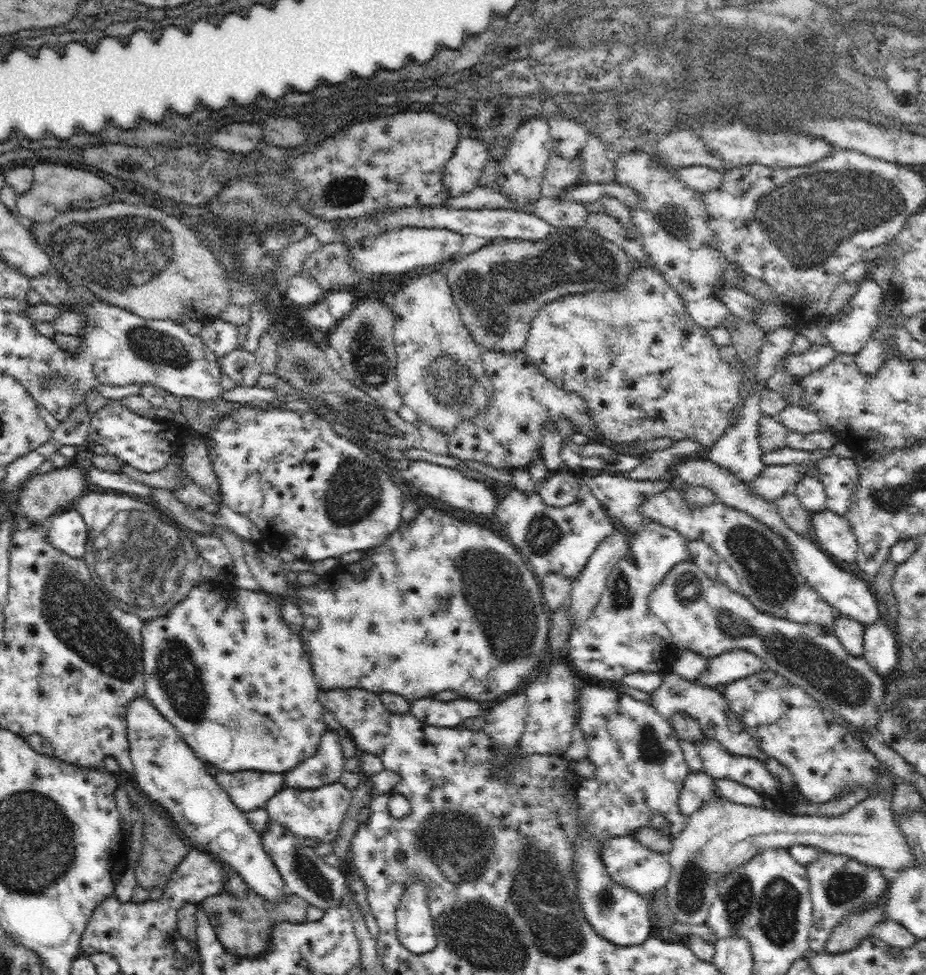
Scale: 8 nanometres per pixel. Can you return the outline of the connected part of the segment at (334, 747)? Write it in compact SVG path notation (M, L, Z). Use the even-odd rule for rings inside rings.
M325 729L316 754L284 773L284 786L308 790L338 781L347 760L342 752L343 734L342 730Z

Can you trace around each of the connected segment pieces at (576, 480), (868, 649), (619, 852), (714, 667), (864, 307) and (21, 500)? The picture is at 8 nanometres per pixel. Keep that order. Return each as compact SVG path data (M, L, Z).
M554 473L538 487L538 493L546 506L565 507L572 504L580 492L580 473Z
M885 620L863 626L863 655L872 669L885 677L898 668L898 635Z
M630 835L602 841L599 853L605 871L610 875L610 878L613 878L620 886L626 886L638 894L648 896L655 890L664 888L670 878L669 853L650 850Z
M734 649L710 658L704 676L698 678L696 683L710 687L727 685L762 670L768 670L764 659L748 650Z
M866 277L859 282L858 290L845 313L824 327L823 335L837 354L855 356L871 340L879 323L882 293L882 288Z
M64 466L62 468L54 468L47 473L40 472L34 474L21 485L18 494L18 509L24 513L31 526L47 525L48 518L51 514L58 512L58 508L64 508L66 504L70 504L74 498L78 498L84 490L85 472L77 467Z

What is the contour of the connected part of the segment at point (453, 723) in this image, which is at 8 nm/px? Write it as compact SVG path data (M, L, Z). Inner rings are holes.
M432 697L420 698L411 703L411 714L420 722L440 727L456 727L483 713L483 704L469 699L441 702Z

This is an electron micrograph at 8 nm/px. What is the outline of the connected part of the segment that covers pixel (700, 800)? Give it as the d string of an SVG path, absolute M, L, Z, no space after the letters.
M704 771L689 773L680 787L679 809L684 816L697 811L712 797L720 797L714 781Z

